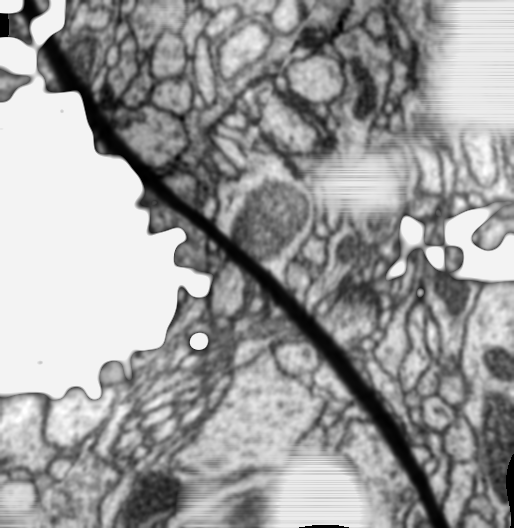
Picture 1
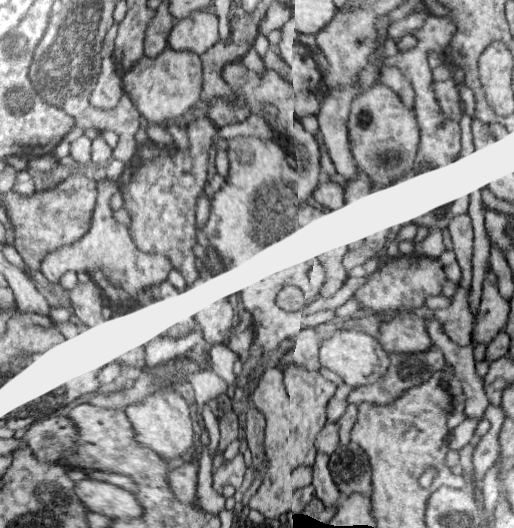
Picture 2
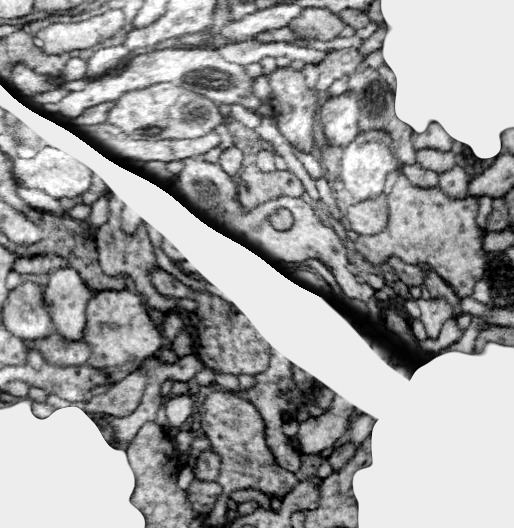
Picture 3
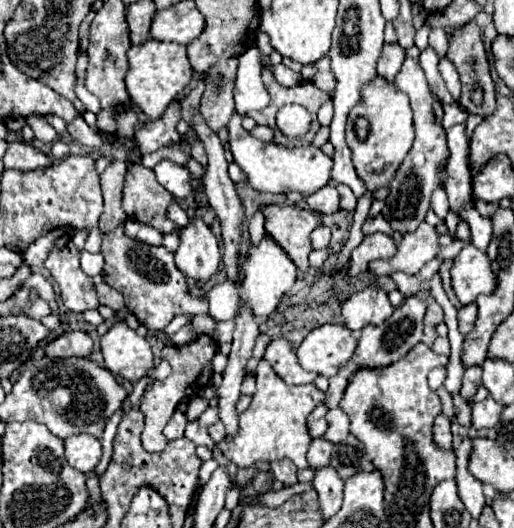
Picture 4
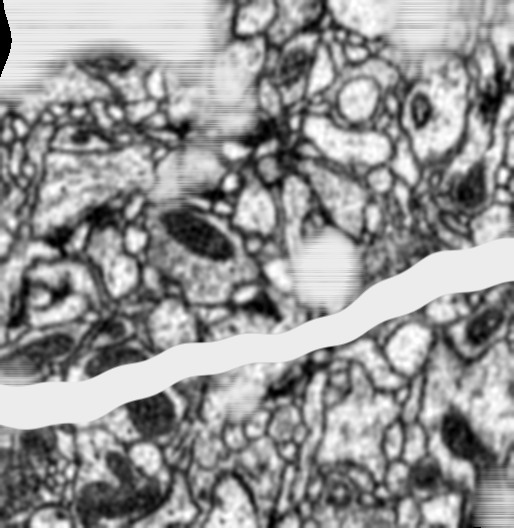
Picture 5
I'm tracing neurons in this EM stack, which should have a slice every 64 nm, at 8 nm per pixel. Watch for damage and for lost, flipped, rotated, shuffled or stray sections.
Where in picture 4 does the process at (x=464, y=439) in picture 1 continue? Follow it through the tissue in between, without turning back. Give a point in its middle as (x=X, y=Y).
(x=505, y=345)

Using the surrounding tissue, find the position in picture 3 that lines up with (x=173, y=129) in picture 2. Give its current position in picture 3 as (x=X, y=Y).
(x=166, y=320)

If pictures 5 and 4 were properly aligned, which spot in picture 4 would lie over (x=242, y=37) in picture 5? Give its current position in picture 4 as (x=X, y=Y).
(x=157, y=38)

